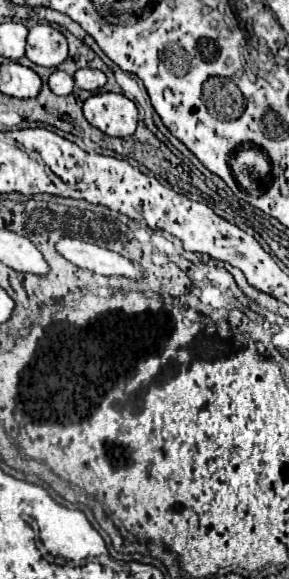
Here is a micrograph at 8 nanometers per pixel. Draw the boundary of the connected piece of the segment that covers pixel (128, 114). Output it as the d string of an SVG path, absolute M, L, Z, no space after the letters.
M114 92L92 94L84 102L84 116L92 126L100 128L104 134L118 138L132 136L138 122L136 104L124 94Z

